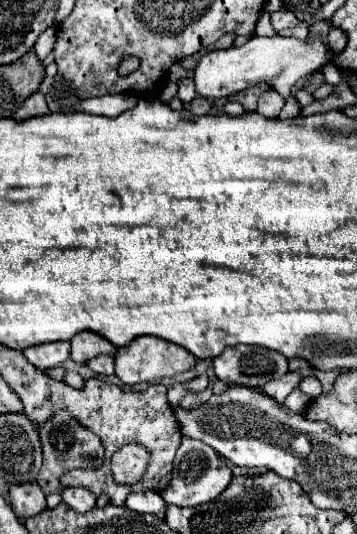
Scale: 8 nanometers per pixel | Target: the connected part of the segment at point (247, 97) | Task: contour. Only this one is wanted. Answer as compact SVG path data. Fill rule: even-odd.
M255 86L255 88L249 88L249 90L243 90L239 94L233 94L229 100L231 102L239 102L247 112L255 112L257 108L257 100L263 92L267 92L269 86Z

